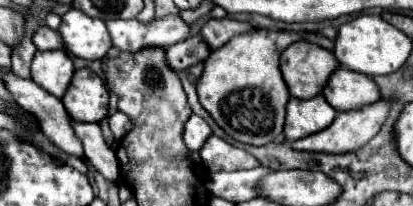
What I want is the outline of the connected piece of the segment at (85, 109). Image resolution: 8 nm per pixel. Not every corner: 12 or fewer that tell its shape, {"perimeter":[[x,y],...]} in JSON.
{"perimeter":[[89,68],[75,70],[63,106],[81,122],[101,122],[109,92]]}

